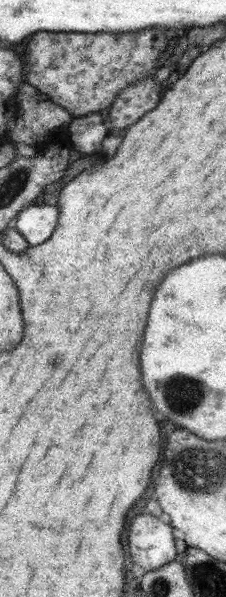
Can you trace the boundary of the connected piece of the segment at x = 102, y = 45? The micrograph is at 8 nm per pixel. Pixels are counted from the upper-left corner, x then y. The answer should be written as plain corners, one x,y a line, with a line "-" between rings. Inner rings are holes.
159,28
126,33
36,32
25,48
25,62
29,64
29,76
25,80
74,118
91,113
106,113
116,102
117,95
131,83
137,83
137,78
149,77
147,74
155,70
155,60
161,58
157,52
163,50
163,46
167,48
167,44
169,38
165,38

